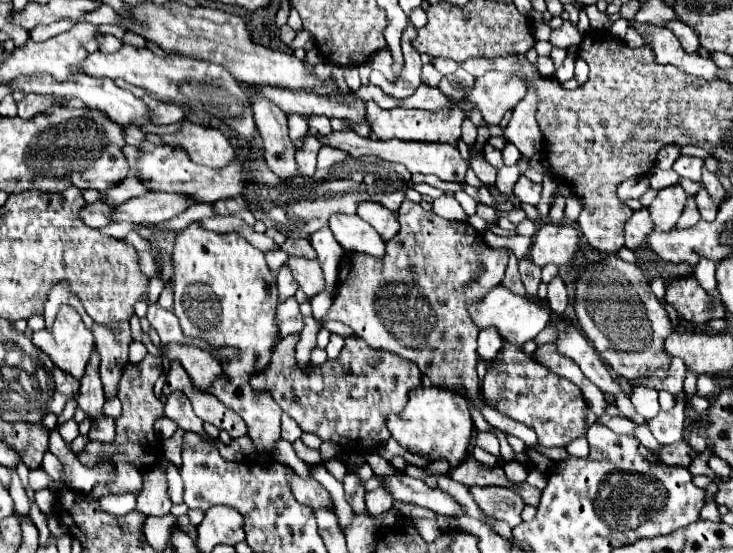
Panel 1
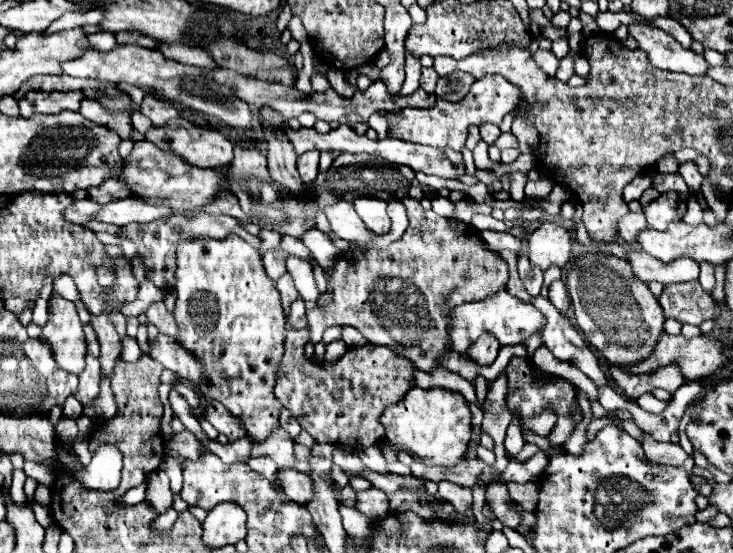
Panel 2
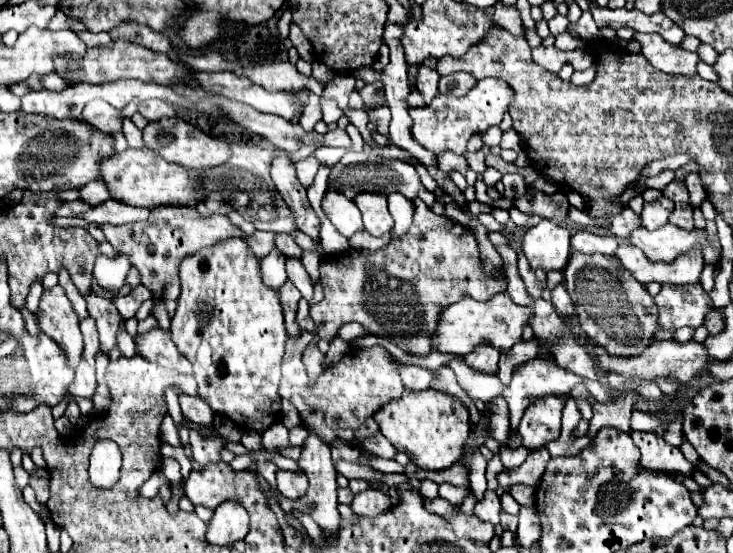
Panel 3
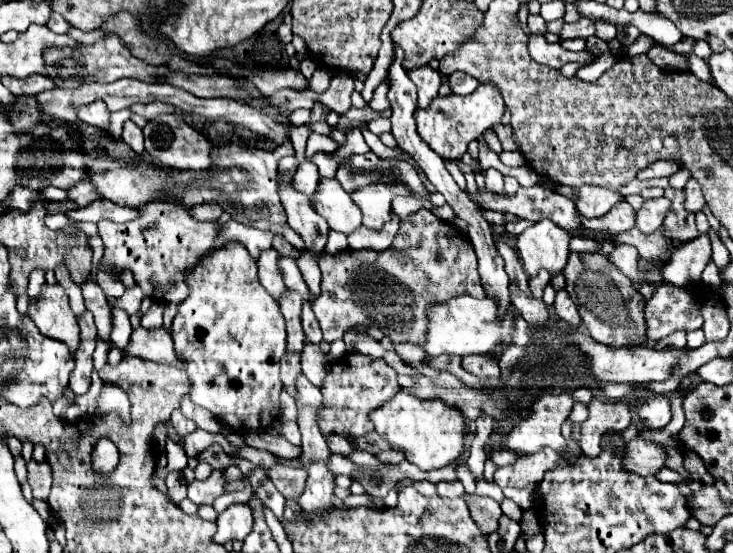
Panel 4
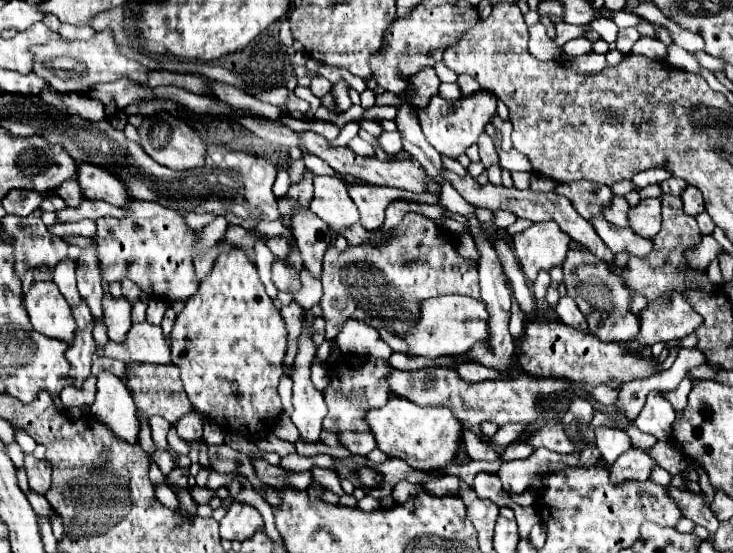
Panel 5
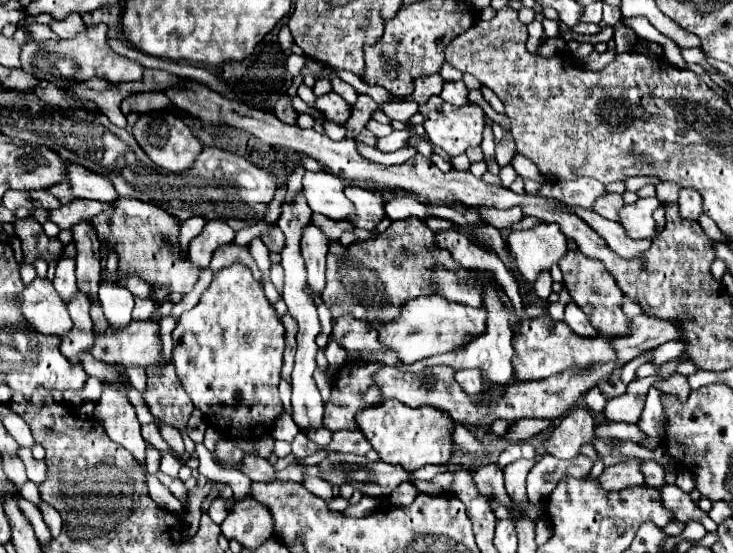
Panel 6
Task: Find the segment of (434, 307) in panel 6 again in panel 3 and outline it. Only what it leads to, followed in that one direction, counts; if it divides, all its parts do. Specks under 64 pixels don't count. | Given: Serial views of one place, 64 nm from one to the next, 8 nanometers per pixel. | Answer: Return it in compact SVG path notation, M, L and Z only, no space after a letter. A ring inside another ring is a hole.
M506 292L492 296L486 302L478 302L472 298L464 298L452 306L448 306L438 320L438 328L434 332L434 346L438 352L450 352L458 356L466 356L476 344L490 342L500 350L510 350L516 342L522 340L524 326L530 324L532 306L516 304Z

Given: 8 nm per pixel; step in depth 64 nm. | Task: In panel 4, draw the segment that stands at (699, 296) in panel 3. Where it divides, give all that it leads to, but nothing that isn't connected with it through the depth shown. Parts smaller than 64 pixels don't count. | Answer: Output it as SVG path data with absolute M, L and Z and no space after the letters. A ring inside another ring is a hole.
M662 284L648 300L648 338L660 340L676 330L702 328L700 298L692 288Z

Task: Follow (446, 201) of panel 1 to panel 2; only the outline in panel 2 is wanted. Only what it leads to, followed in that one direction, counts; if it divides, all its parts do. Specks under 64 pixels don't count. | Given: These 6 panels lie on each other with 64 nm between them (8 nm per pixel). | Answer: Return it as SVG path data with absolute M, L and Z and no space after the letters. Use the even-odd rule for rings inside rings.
M434 198L432 200L432 210L444 218L452 218L454 216L454 202L448 198Z

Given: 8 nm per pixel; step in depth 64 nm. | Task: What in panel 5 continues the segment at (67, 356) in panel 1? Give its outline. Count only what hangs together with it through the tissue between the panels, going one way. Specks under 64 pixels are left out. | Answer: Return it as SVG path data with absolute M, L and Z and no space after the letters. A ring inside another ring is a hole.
M34 282L24 306L36 332L72 344L76 332L72 308L54 282Z

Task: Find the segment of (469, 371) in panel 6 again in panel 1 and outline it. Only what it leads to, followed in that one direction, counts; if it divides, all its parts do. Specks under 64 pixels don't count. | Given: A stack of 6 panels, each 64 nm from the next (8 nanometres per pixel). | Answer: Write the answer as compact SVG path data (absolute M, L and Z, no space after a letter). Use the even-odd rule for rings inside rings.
M484 328L478 334L478 356L482 360L492 360L496 358L496 352L502 348L502 338L496 332L496 328Z

